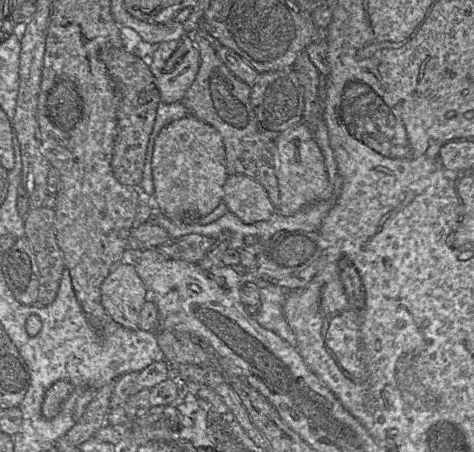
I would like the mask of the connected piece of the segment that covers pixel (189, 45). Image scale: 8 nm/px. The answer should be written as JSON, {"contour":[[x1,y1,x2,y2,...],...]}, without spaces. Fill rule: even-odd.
{"contour":[[189,34,159,44,150,70,162,102,169,104,182,100,196,77,199,63,199,52]]}

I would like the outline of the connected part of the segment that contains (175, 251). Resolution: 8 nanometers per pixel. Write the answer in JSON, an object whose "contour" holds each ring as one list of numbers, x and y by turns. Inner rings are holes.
{"contour":[[189,234,158,246,157,251,166,259,200,262,214,239,200,234]]}

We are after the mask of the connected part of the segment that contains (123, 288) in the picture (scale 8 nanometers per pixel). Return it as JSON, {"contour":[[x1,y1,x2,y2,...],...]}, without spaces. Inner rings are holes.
{"contour":[[124,260,112,269,101,284,100,295,103,308,115,322,127,329,139,328,146,287,131,263]]}

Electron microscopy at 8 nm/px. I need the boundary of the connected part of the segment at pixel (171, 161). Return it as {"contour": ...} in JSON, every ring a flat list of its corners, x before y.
{"contour":[[187,115,165,125,154,141,152,153,153,197,160,211,174,222,199,223,199,219,211,213,224,196,224,184,228,178,225,148,220,134,209,124,193,115]]}

